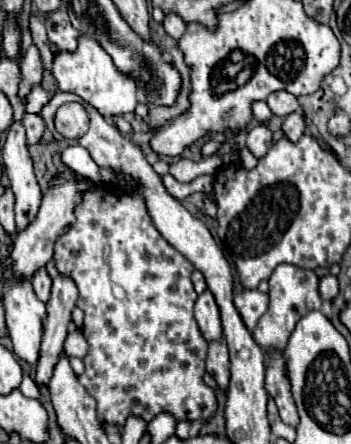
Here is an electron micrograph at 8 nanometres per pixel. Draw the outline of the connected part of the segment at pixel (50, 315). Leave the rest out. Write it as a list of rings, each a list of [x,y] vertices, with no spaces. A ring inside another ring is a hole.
[[[57,275],[55,281],[57,283],[53,283],[51,297],[47,301],[47,319],[35,375],[35,381],[39,385],[47,385],[47,377],[51,377],[51,365],[55,365],[59,349],[63,349],[63,341],[67,337],[67,323],[71,321],[71,309],[75,307],[75,301],[79,297],[77,285],[69,275]]]

